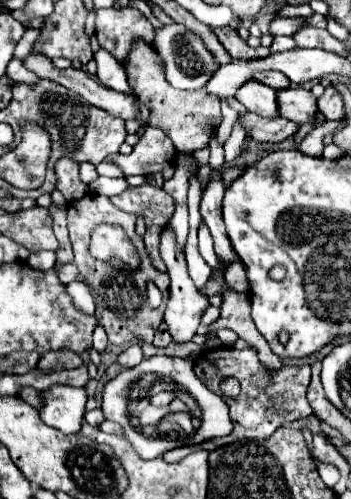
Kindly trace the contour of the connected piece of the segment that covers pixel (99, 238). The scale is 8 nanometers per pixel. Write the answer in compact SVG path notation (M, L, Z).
M99 225L99 229L95 229L91 237L91 253L93 257L103 259L103 261L111 257L119 257L123 263L131 267L139 265L139 257L131 239L119 227Z

